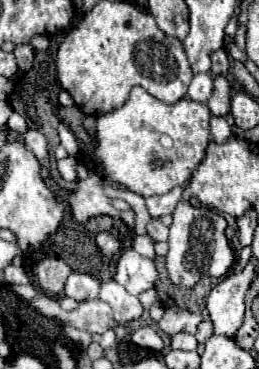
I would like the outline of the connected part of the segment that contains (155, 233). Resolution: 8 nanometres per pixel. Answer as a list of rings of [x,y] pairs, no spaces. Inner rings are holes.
[[[151,220],[147,224],[147,232],[157,242],[167,242],[167,238],[169,238],[169,228],[163,222],[159,222],[159,220]]]

